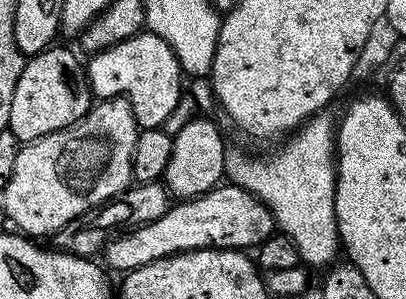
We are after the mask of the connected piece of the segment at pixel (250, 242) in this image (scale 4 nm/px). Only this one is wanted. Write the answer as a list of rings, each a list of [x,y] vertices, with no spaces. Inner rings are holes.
[[[221,183],[200,197],[177,200],[162,219],[113,236],[104,246],[102,257],[108,260],[109,270],[117,269],[117,274],[123,275],[151,261],[195,249],[252,251],[273,236],[275,229],[276,221],[271,211],[254,194],[237,185]]]

